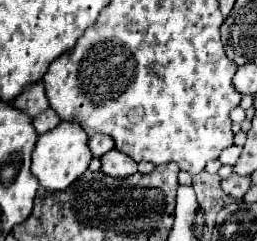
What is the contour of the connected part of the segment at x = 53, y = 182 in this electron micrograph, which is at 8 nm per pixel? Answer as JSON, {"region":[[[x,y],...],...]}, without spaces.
{"region":[[[61,121],[59,127],[55,127],[53,131],[39,135],[37,145],[33,149],[31,173],[37,177],[37,181],[45,191],[57,193],[57,191],[65,191],[75,179],[79,179],[87,171],[91,159],[93,155],[87,147],[87,133],[77,123]]]}

